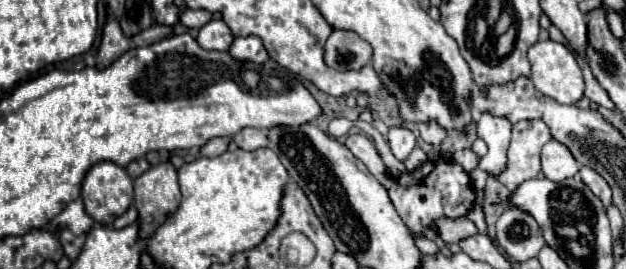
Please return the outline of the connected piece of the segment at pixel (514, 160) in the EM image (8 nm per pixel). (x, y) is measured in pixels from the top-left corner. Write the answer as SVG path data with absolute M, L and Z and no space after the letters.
M533 119L515 123L511 145L507 149L507 165L505 171L497 175L497 181L513 191L519 183L535 179L541 171L539 153L547 141L551 141L551 133L543 121Z

